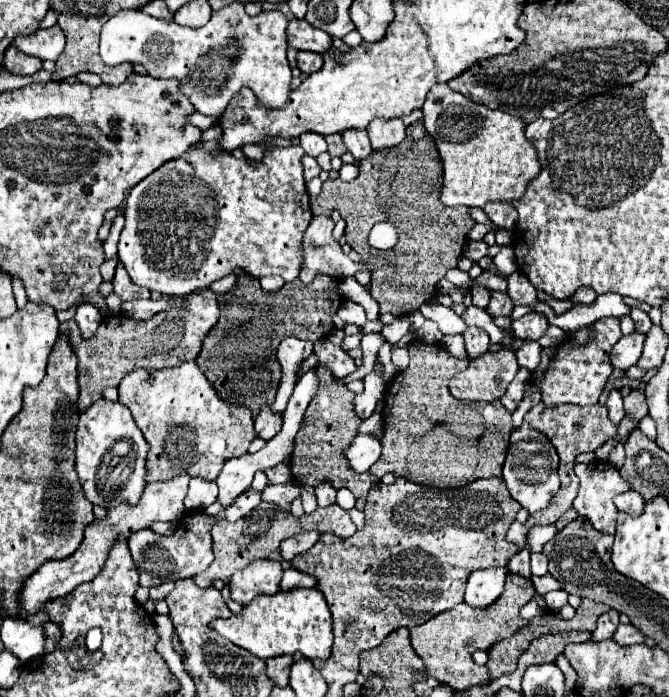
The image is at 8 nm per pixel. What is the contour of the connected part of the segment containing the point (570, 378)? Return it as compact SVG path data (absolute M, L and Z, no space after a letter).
M601 318L593 324L595 338L583 346L583 348L573 348L571 344L559 344L555 348L543 348L541 352L541 364L539 368L531 374L531 380L535 386L541 388L543 394L543 404L555 406L555 404L579 404L579 406L591 406L597 404L607 378L613 372L613 366L609 362L611 348L615 342L619 342L621 328L619 328L619 318Z

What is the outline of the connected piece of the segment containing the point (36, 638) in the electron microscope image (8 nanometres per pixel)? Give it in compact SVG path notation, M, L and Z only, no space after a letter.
M5 616L1 628L1 640L5 650L15 654L21 662L45 654L45 630L43 626L31 626L25 618Z

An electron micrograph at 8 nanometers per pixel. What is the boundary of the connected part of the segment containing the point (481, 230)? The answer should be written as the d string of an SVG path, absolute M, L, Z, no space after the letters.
M475 224L469 232L469 240L481 240L487 232L497 232L497 226L491 224Z

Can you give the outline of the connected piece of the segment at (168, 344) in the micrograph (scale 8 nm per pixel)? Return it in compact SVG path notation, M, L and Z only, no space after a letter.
M211 290L185 296L187 310L169 308L149 320L131 320L123 314L103 318L97 334L83 340L75 320L61 324L61 332L69 332L71 346L79 358L79 408L85 410L91 402L101 398L103 388L119 386L121 378L139 368L171 368L185 360L195 360L201 352L201 342L213 328L219 316L217 296Z

